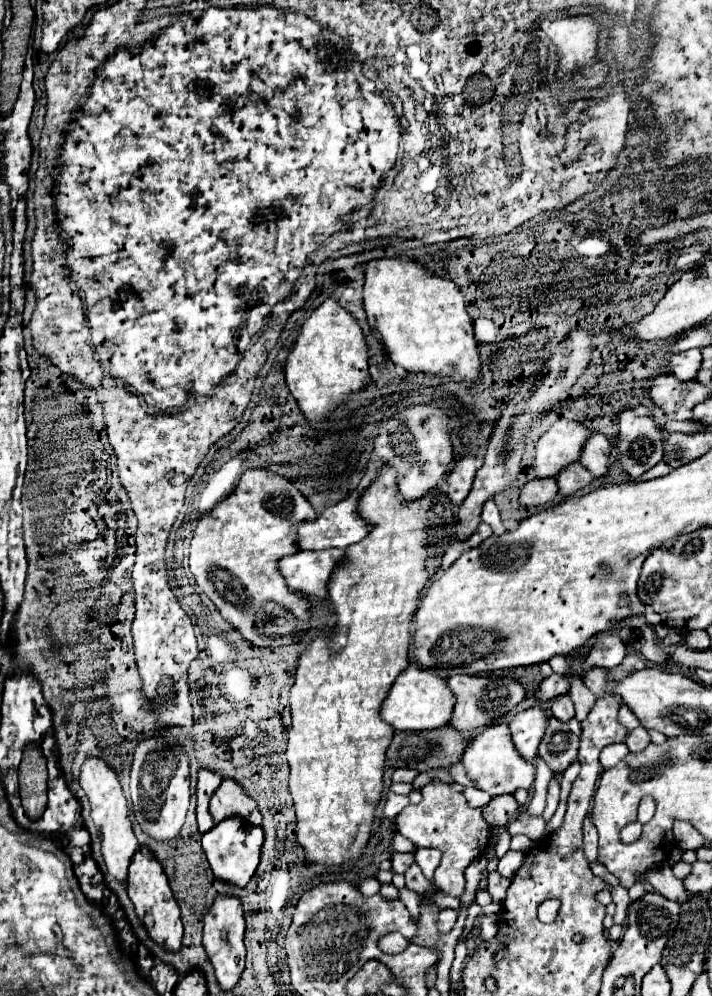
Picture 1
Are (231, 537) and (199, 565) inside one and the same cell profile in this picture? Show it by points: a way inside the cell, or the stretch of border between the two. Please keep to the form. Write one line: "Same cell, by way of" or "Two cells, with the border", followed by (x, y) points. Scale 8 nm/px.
Same cell, by way of (220, 556)

